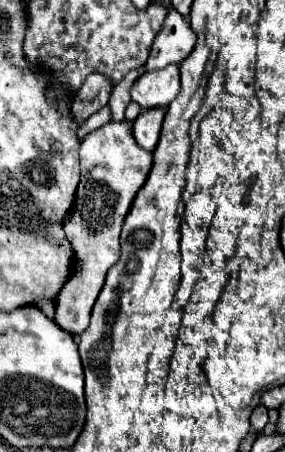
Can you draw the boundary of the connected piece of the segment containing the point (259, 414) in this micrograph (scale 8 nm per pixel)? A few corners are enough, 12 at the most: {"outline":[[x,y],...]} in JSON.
{"outline":[[258,405],[250,417],[252,427],[262,431],[268,423],[268,411]]}

